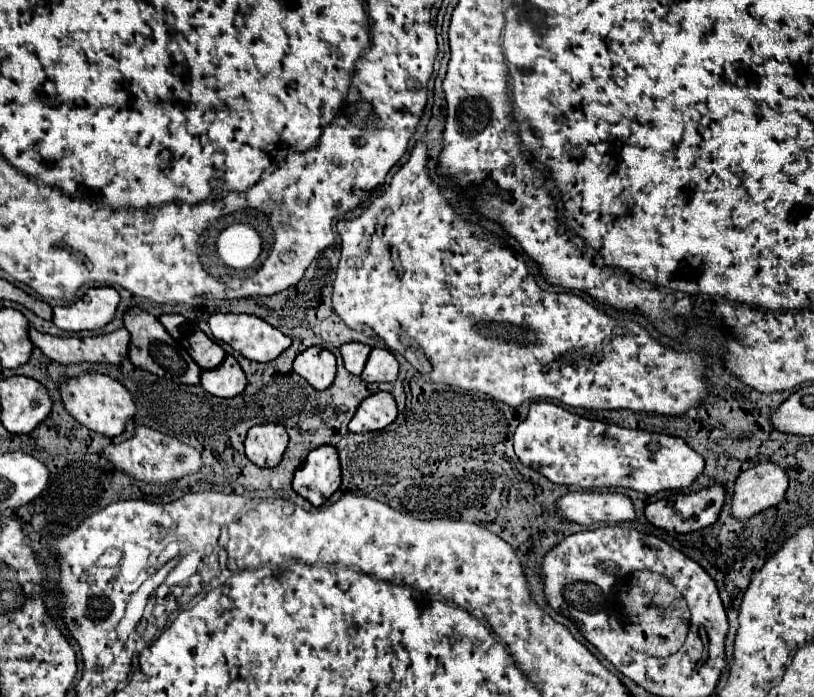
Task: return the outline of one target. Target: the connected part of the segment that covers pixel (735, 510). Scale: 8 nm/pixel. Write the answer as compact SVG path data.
M772 462L756 464L754 468L740 472L734 482L732 494L732 518L748 520L754 514L782 502L788 488L788 476Z

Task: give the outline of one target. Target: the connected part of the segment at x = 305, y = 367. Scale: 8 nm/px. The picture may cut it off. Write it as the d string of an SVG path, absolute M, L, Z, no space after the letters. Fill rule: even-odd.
M310 346L296 356L294 372L308 380L316 390L326 390L334 382L336 358L322 346Z

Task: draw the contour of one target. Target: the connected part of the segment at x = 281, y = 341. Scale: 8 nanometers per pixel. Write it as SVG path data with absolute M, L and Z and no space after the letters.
M216 312L208 318L208 326L210 326L214 338L224 340L236 352L240 352L244 358L254 360L254 362L270 362L270 360L278 358L290 346L288 336L284 336L280 330L272 328L268 322L264 322L262 318L252 316L252 314L222 314L222 312Z

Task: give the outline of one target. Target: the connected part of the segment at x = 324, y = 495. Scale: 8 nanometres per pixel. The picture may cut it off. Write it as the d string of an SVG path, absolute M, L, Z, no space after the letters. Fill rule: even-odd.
M334 446L312 450L294 474L294 490L310 504L322 506L340 486L340 460Z

